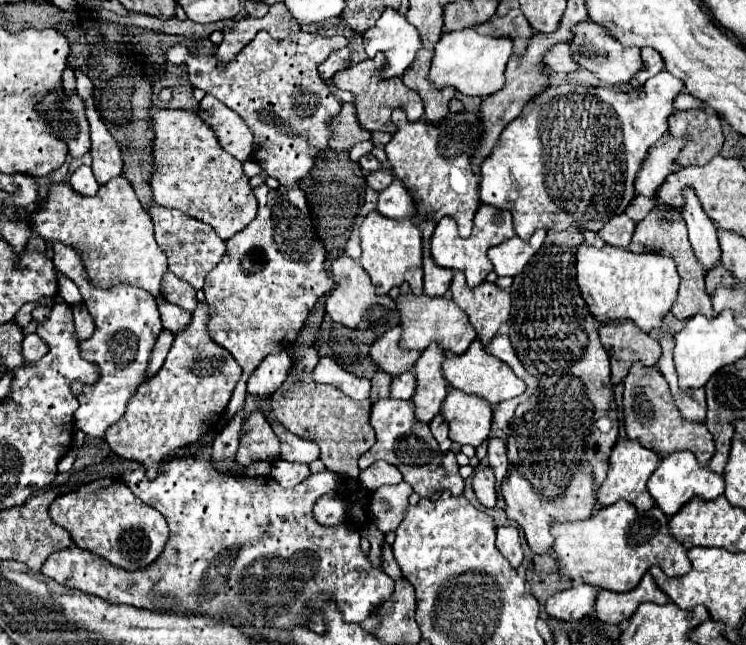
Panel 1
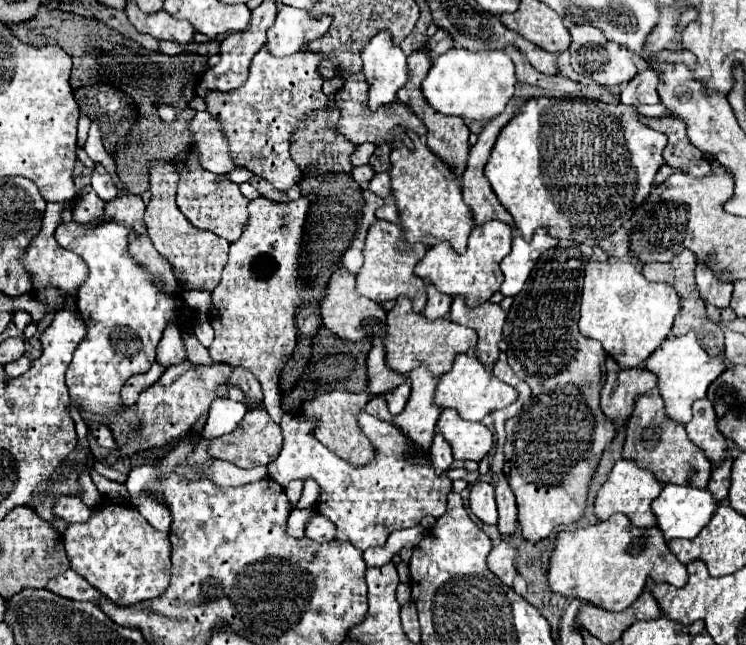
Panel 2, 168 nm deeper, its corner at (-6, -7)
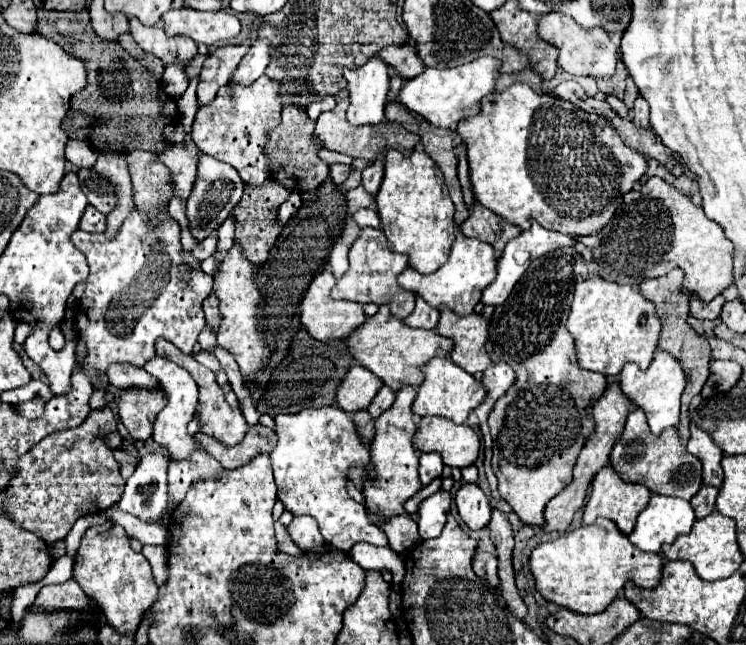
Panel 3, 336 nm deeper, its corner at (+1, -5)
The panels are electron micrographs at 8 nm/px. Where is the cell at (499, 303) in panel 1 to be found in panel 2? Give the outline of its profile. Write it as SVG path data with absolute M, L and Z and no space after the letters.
M454 297L450 309L450 321L458 325L468 325L478 333L478 343L474 355L480 359L484 367L494 365L498 359L498 341L502 339L502 325L506 321L506 313L500 305L482 303L476 309L466 307L464 299Z

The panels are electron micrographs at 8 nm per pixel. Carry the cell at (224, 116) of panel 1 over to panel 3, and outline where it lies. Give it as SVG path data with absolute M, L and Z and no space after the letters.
M191 133L185 135L183 143L173 145L171 149L159 153L159 159L171 169L173 183L175 183L175 195L187 199L189 191L193 187L193 181L197 177L197 161L203 153L195 147Z

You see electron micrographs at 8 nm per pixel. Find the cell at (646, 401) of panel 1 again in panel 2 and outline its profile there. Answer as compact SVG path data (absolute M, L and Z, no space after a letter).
M658 393L642 395L640 399L636 399L634 415L630 417L626 429L624 459L636 461L636 465L652 471L660 483L676 483L706 489L712 473L712 463L706 459L702 449L694 447L694 443L688 439L684 425L666 419L664 401Z

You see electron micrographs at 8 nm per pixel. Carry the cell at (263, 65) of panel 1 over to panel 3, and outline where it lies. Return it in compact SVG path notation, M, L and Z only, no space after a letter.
M261 75L251 85L225 85L217 97L197 111L193 123L193 141L197 147L237 169L239 177L249 185L263 185L271 177L271 159L265 155L267 131L281 121L281 109L287 95L281 93L283 83Z

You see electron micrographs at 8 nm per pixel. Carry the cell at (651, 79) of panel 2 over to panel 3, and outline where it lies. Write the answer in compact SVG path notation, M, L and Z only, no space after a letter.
M637 95L635 105L633 105L633 121L639 127L647 127L649 125L649 105L643 99L643 95Z

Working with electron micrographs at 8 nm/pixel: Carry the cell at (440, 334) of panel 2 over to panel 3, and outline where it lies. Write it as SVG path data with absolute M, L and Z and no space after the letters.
M381 305L379 311L365 321L363 329L357 329L357 333L347 339L347 343L359 365L369 367L369 371L393 391L399 391L403 385L421 385L425 379L421 367L431 357L447 357L453 349L453 339L439 335L437 329L413 329L405 325L389 311L389 305Z

